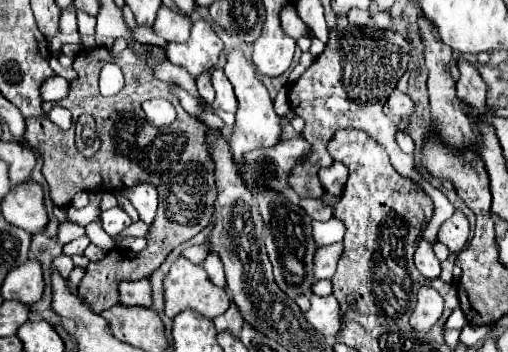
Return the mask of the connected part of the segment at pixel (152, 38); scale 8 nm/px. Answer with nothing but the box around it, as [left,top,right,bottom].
[132,27,166,47]

